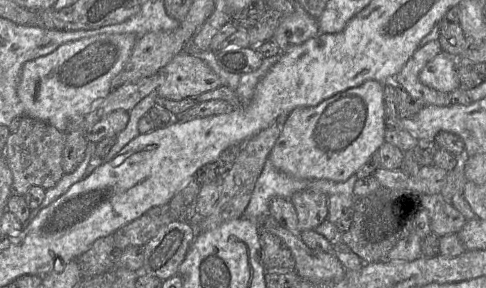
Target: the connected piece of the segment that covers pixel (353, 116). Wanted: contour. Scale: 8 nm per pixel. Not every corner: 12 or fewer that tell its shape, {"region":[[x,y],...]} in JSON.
{"region":[[382,82],[288,114],[268,161],[346,181],[386,143]]}

